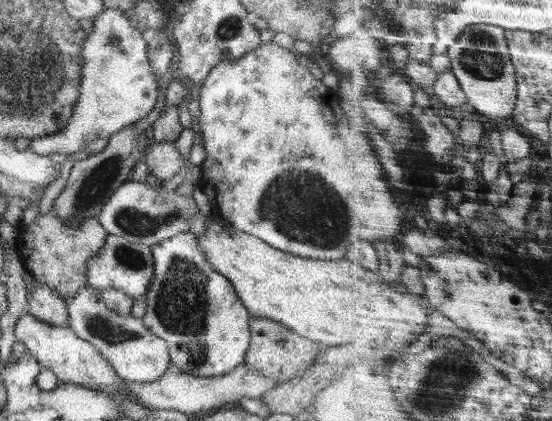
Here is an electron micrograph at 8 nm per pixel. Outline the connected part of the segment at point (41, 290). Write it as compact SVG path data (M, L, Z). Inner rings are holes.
M35 281L30 292L26 292L28 313L37 319L56 326L67 326L69 314L66 300L47 284Z

